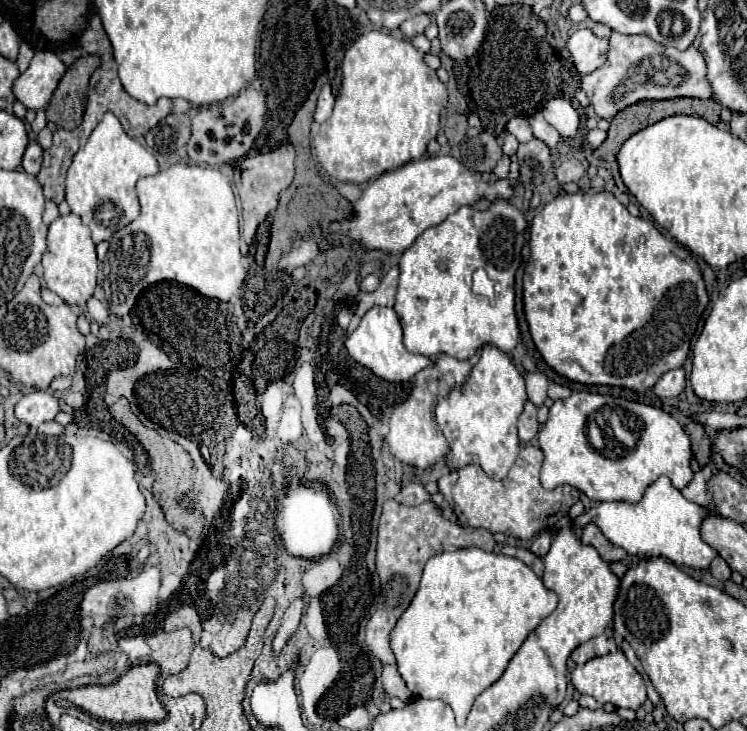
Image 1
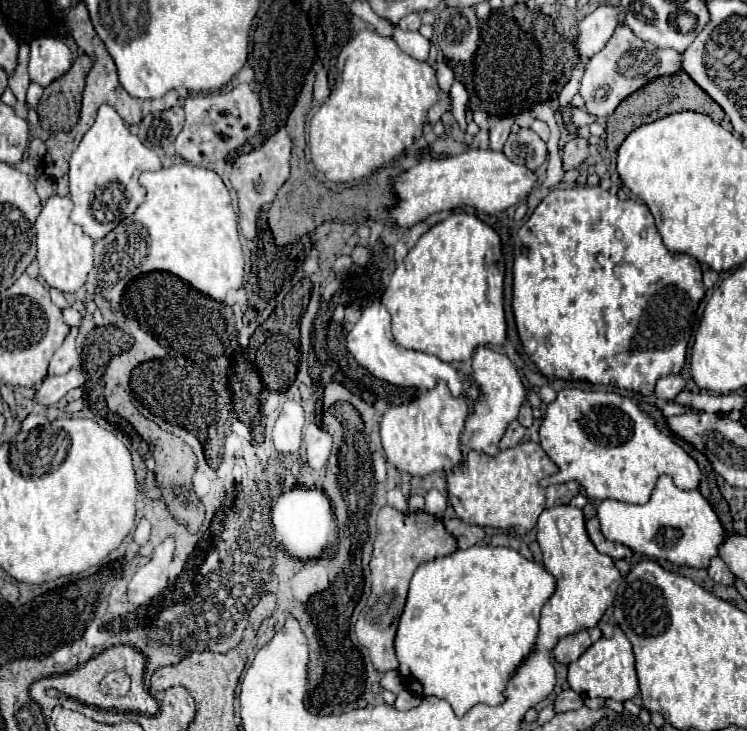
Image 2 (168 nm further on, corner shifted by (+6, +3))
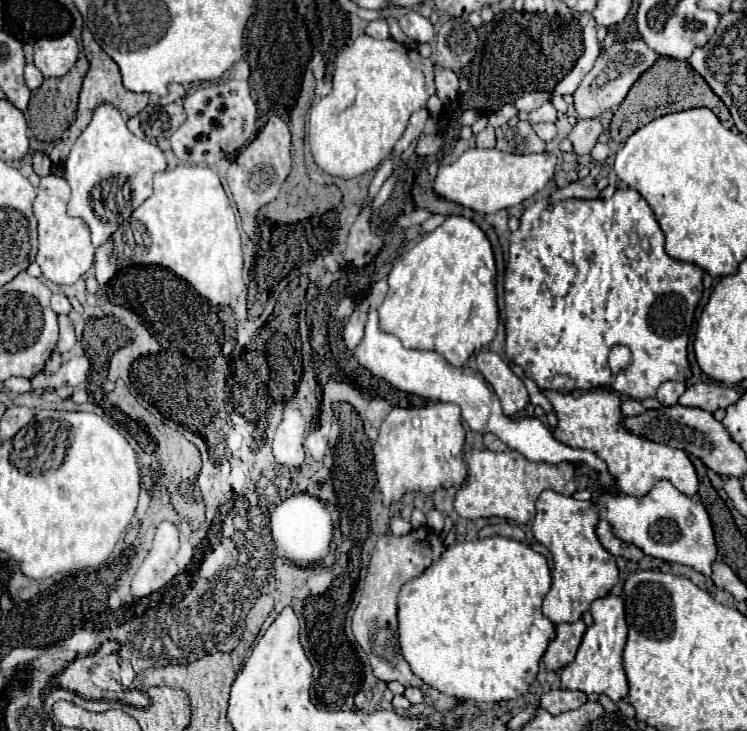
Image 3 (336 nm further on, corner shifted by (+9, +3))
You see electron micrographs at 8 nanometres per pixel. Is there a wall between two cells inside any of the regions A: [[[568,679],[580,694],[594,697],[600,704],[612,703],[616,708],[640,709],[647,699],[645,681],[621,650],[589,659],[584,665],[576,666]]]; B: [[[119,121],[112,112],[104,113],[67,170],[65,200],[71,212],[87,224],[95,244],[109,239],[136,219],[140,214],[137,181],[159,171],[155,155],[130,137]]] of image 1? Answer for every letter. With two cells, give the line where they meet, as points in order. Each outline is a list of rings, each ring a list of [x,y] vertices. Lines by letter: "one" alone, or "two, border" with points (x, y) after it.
A: one
B: one

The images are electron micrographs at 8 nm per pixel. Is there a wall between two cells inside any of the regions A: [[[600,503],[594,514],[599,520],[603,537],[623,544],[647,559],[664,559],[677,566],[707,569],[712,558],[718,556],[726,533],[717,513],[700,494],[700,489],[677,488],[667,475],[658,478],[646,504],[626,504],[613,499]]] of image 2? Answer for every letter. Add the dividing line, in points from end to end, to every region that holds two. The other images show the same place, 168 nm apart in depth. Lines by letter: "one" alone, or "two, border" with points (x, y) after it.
A: one

